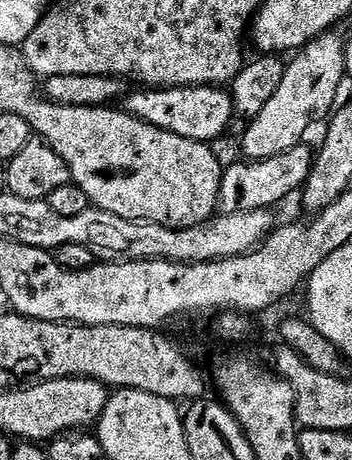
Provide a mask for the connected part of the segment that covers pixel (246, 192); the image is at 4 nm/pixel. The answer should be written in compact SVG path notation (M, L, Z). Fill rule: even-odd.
M300 145L285 153L277 153L277 157L268 159L247 159L243 163L224 166L221 177L221 193L219 194L219 211L229 213L253 213L254 211L271 211L278 203L283 203L287 195L302 192L305 181L315 164L315 155Z

